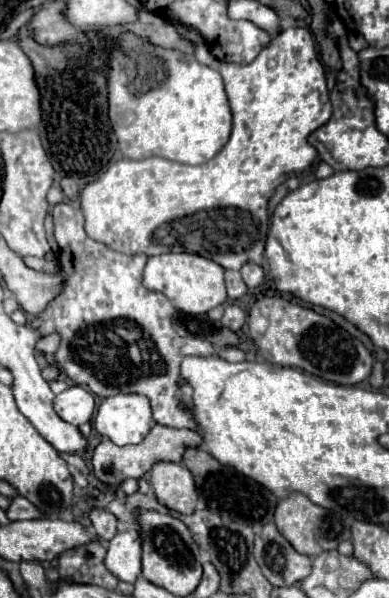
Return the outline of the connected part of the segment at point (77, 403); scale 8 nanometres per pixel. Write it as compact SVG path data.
M73 385L67 391L55 395L53 407L63 421L71 425L81 425L81 423L91 421L93 411L95 411L95 401L87 389Z

